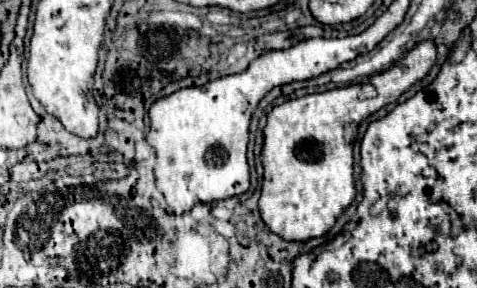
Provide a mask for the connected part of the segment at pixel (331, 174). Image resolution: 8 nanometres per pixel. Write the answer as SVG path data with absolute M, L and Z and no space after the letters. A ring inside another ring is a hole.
M426 40L416 44L394 68L372 76L364 84L308 94L274 106L264 128L262 148L264 182L258 210L264 224L280 238L294 242L306 242L326 234L356 196L352 144L358 124L372 112L392 104L400 94L422 80L434 64L436 46L432 40ZM370 88L374 88L374 92ZM368 94L374 96L368 98Z

